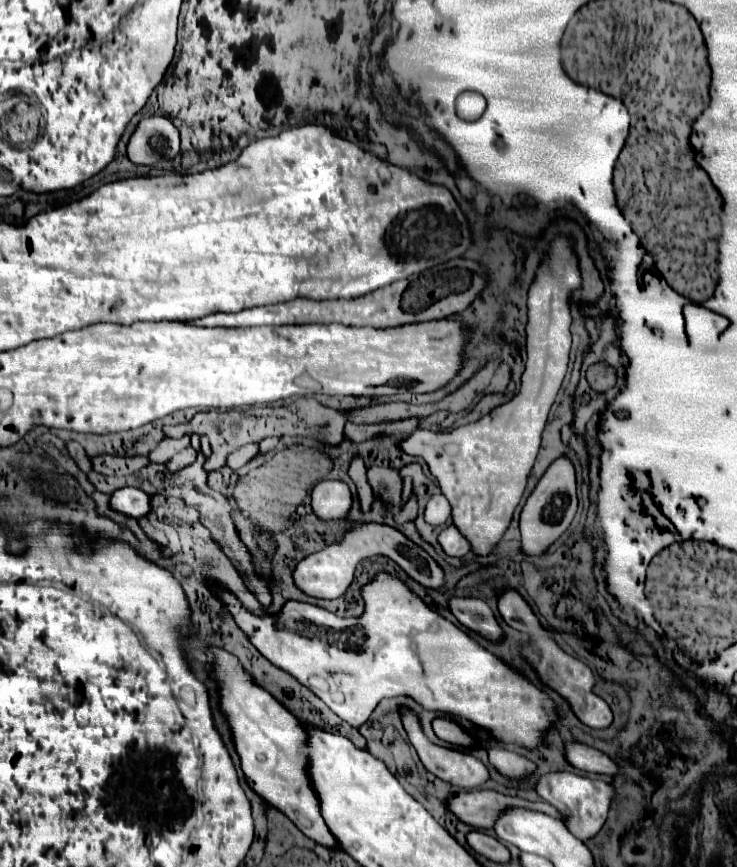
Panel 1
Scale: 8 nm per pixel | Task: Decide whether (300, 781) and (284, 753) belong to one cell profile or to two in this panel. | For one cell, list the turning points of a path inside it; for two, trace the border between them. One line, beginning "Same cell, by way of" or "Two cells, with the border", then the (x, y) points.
Same cell, by way of (290, 767)

